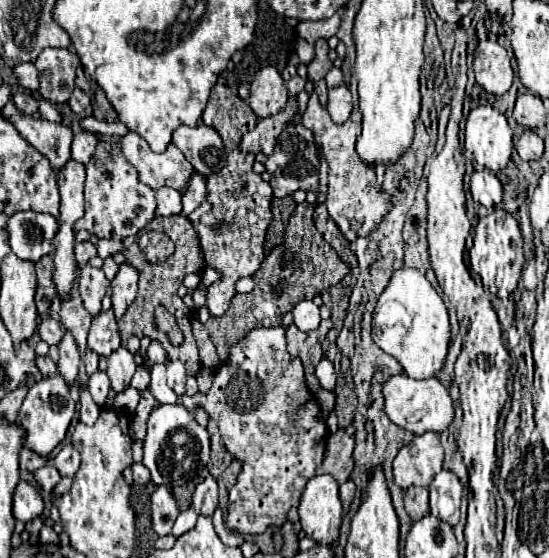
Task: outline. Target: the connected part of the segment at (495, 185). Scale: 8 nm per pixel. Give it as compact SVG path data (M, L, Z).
M478 169L472 175L470 191L476 203L484 207L496 207L502 201L502 185L498 177L488 169Z

